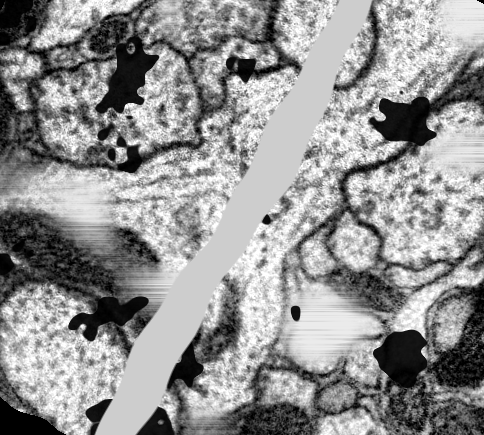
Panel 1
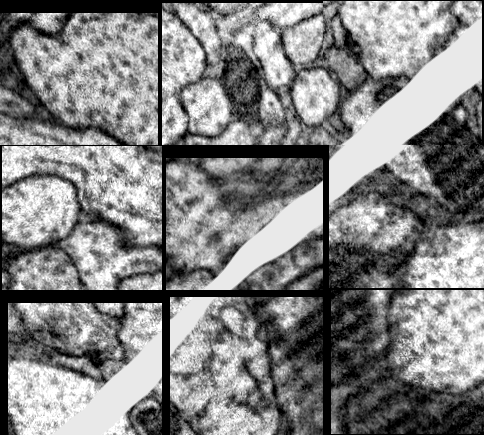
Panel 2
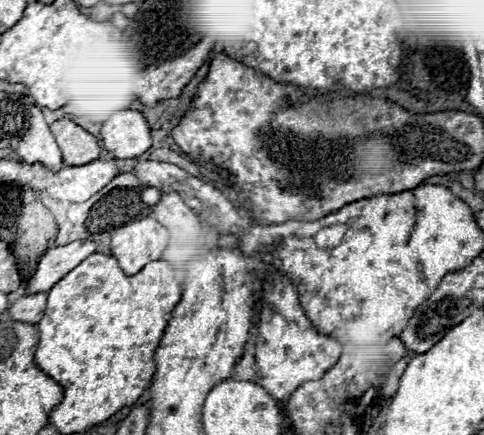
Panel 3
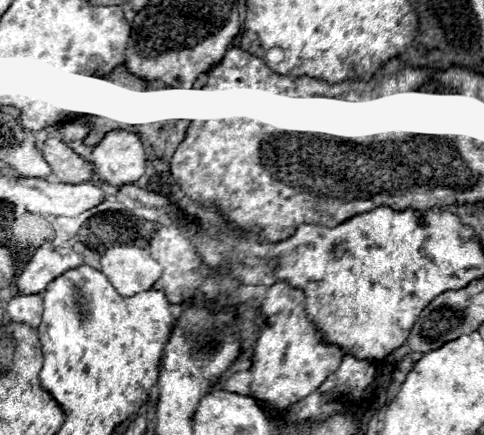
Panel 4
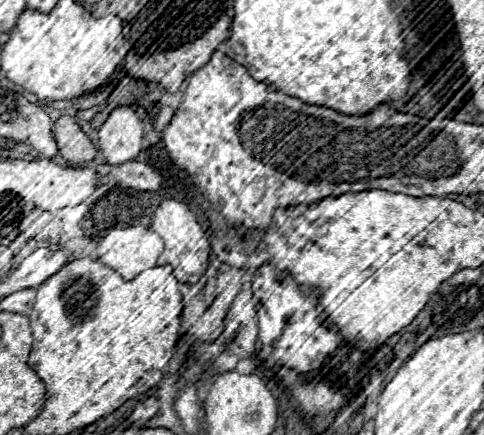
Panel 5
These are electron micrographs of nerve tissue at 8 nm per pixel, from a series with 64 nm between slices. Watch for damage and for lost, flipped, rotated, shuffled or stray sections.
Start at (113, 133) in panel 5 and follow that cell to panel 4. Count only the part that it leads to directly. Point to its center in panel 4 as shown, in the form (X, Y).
(119, 159)

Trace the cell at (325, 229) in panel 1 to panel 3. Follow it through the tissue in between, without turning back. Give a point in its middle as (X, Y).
(185, 227)

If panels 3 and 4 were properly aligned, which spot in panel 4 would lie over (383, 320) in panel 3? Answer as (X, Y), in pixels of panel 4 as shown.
(382, 330)

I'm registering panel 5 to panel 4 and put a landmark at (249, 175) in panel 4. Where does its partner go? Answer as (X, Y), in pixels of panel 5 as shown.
(234, 151)

